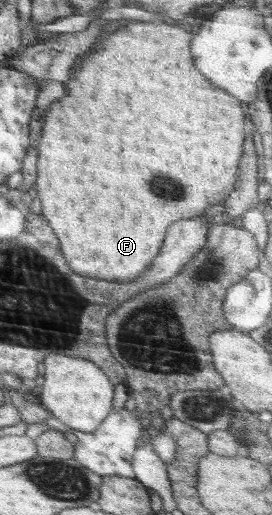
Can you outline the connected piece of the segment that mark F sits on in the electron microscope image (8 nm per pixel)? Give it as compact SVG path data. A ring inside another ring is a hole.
M130 21L126 27L106 35L99 44L97 41L97 50L81 63L77 72L72 74L71 80L67 82L66 96L51 105L48 121L44 125L44 135L39 141L40 179L36 185L44 201L44 215L56 227L58 237L62 237L62 247L70 265L82 275L102 277L105 280L136 280L160 255L168 229L178 219L203 216L209 207L228 199L237 186L236 173L240 173L240 155L244 141L242 103L236 97L228 95L224 89L212 85L212 81L202 75L196 63L192 63L190 41L192 31L184 31L183 23L169 25L164 21Z

